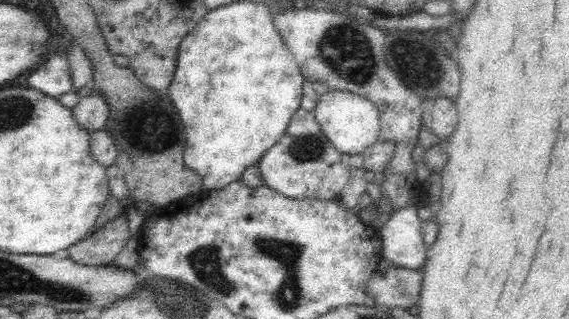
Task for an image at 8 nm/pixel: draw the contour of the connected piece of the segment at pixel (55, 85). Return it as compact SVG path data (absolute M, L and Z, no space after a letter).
M58 51L41 62L26 78L27 85L49 97L58 98L72 91L73 84L68 61Z

